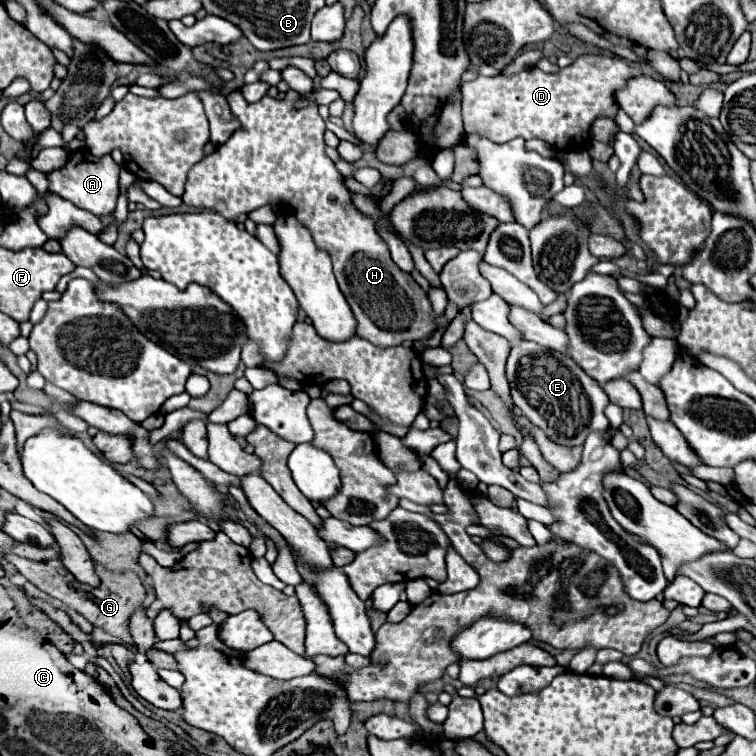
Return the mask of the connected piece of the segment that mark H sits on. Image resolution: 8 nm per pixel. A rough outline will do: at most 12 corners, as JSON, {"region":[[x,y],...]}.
{"region":[[301,94],[249,104],[189,170],[183,202],[227,220],[289,208],[331,256],[357,336],[449,326],[395,268]]}

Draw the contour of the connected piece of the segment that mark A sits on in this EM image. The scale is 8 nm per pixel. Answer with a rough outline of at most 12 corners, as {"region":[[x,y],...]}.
{"region":[[85,150],[49,174],[51,192],[111,214],[119,164]]}

